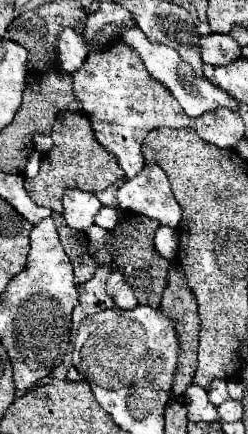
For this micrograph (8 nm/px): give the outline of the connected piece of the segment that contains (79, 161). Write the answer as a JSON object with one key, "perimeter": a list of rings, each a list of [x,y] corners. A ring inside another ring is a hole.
{"perimeter":[[[64,112],[64,122],[56,120],[52,138],[54,138],[54,148],[44,154],[40,164],[40,174],[34,180],[24,182],[26,192],[38,206],[46,206],[52,212],[60,212],[62,210],[60,200],[64,190],[80,188],[86,192],[98,192],[124,178],[124,170],[118,166],[114,154],[110,154],[98,144],[90,120],[80,112]]]}

